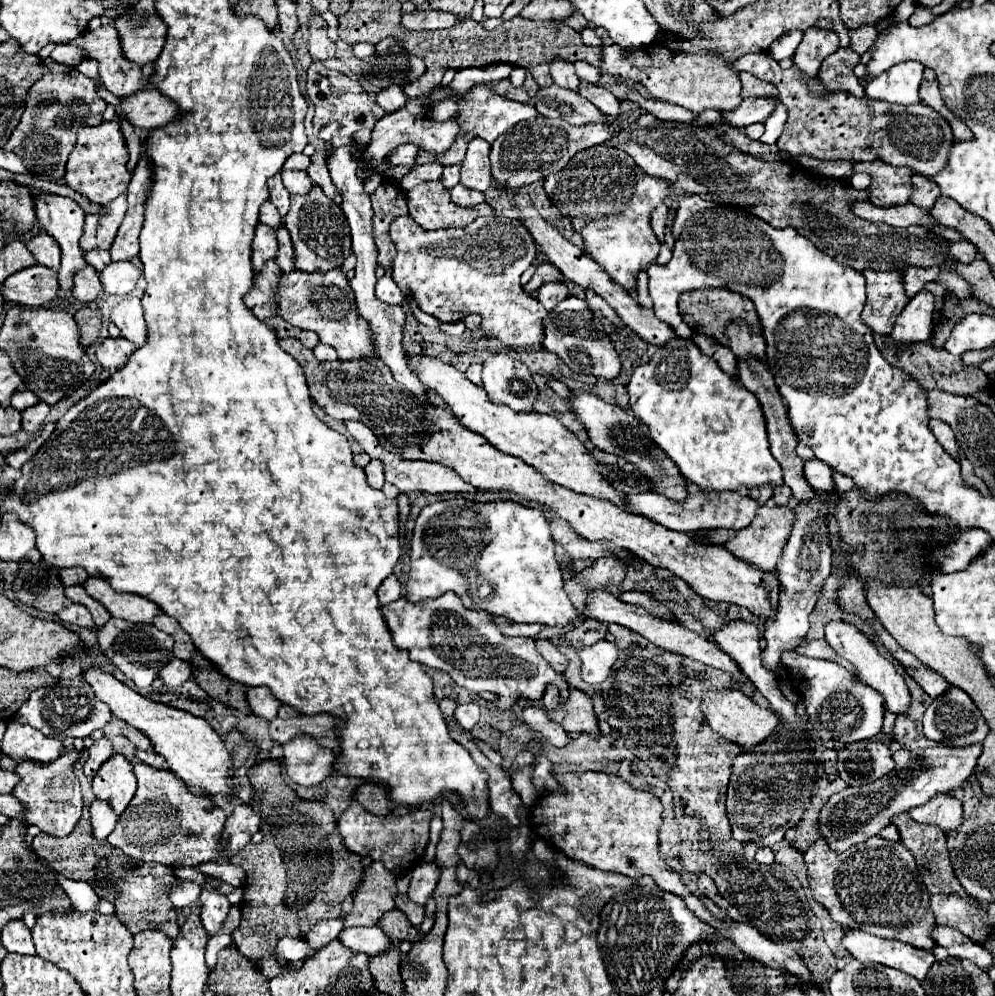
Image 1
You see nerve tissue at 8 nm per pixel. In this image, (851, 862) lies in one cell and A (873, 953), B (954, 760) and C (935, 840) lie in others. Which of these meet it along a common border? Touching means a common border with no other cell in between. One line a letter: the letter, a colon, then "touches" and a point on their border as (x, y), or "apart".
A: touches (890, 939)
B: touches (847, 849)
C: touches (916, 866)

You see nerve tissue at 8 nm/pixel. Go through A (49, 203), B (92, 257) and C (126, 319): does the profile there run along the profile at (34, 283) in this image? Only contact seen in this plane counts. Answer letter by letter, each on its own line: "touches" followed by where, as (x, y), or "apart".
A: touches (57, 280)
B: apart
C: apart

